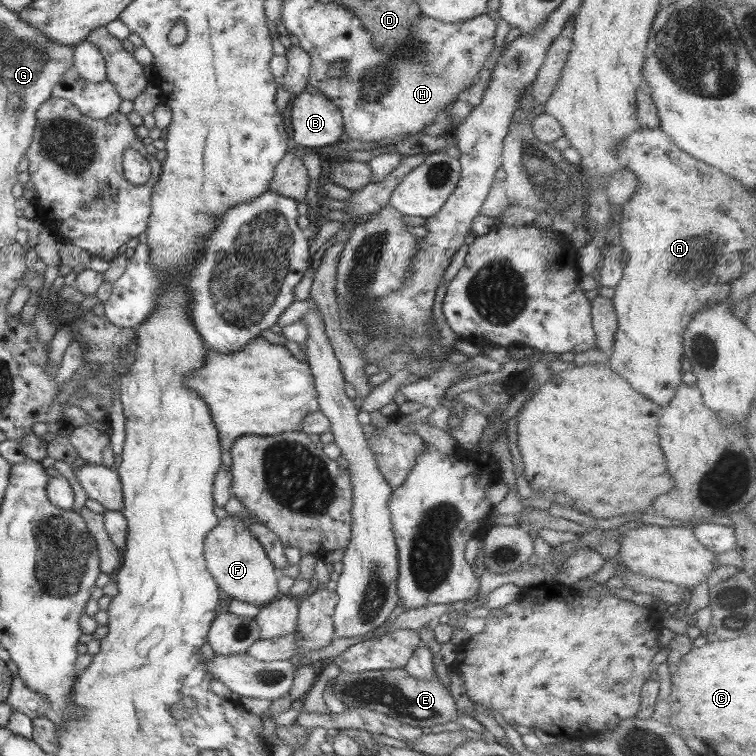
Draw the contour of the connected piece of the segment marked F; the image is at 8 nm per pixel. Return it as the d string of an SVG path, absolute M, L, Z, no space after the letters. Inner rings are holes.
M228 516L219 520L206 535L204 558L208 572L229 599L261 607L281 596L277 585L280 574L248 527L250 523L244 522L238 516Z

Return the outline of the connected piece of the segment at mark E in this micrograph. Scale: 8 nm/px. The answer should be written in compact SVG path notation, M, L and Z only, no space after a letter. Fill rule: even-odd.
M403 669L370 670L356 674L340 674L333 679L332 691L346 708L366 708L366 710L376 710L382 714L387 714L408 726L424 728L435 724L446 724L446 722L457 722L462 724L466 730L480 732L495 741L493 735L474 717L464 714L458 710L454 698L434 674L431 680L419 680L410 676Z

